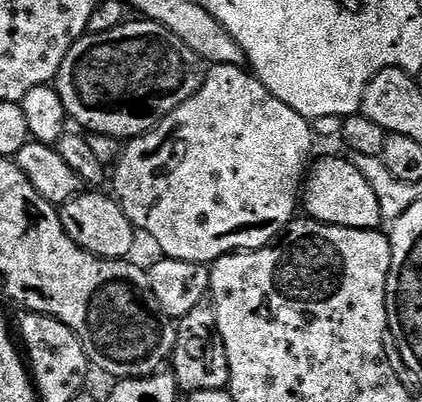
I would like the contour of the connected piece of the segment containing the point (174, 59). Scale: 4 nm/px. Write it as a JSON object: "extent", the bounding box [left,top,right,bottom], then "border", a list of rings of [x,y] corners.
{"extent":[54,21,206,141],"border":[[[129,21],[118,29],[110,29],[110,33],[97,35],[84,34],[66,53],[66,61],[62,61],[60,71],[54,80],[56,92],[64,106],[67,118],[72,119],[85,132],[106,134],[121,141],[131,141],[137,135],[158,126],[171,111],[178,109],[194,93],[198,93],[204,85],[206,64],[199,59],[170,29],[161,23],[147,21]]]}

